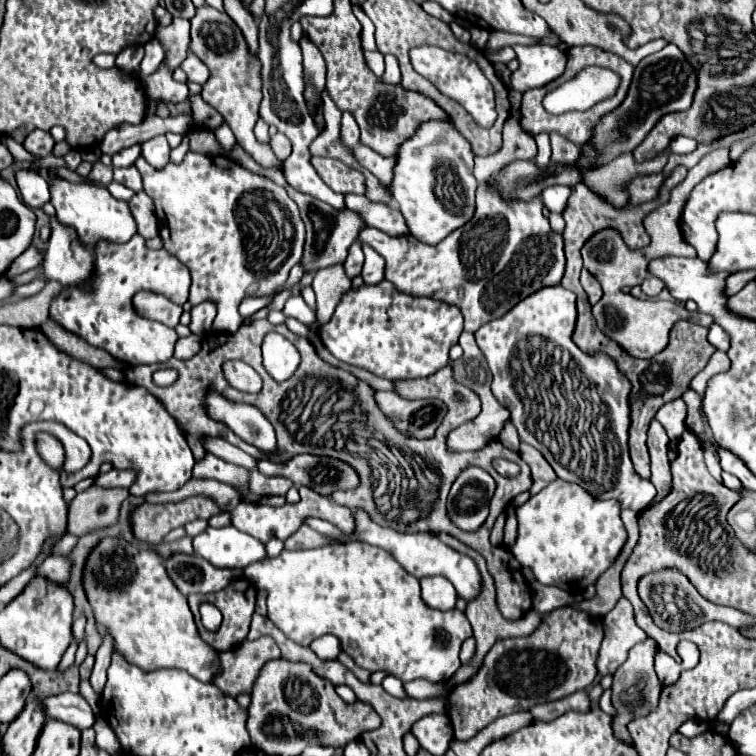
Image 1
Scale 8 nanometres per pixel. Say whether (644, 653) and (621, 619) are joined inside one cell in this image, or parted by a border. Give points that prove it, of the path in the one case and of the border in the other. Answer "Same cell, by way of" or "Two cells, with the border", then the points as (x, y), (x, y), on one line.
Two cells, with the border (620, 667), (628, 658), (629, 650), (647, 641), (647, 638)

